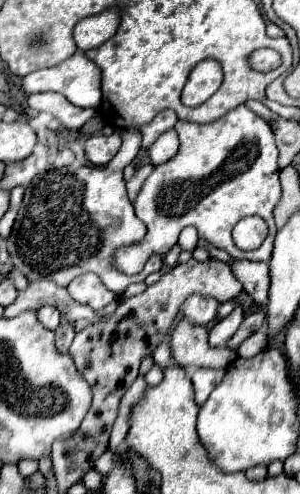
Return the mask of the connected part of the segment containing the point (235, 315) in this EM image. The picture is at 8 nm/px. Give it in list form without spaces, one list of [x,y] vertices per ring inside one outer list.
[[[235,307],[235,309],[231,311],[231,315],[227,315],[225,319],[217,321],[217,323],[211,327],[211,331],[209,331],[209,343],[211,343],[213,347],[225,345],[227,339],[237,331],[237,327],[241,325],[241,321],[243,321],[243,311],[241,311],[241,307]]]

